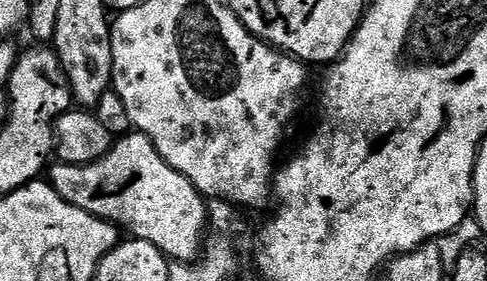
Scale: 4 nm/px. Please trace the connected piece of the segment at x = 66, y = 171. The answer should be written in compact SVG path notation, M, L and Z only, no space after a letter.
M137 132L121 135L103 158L88 164L59 161L49 167L48 181L60 197L68 200L68 204L84 208L84 212L103 218L105 222L113 222L125 233L127 230L127 235L142 238L148 244L160 248L160 252L165 254L167 259L192 262L203 253L204 235L208 230L207 199L192 182L180 172L176 172L176 168L172 168L159 156L158 149L154 147L152 140L148 140L148 136Z

